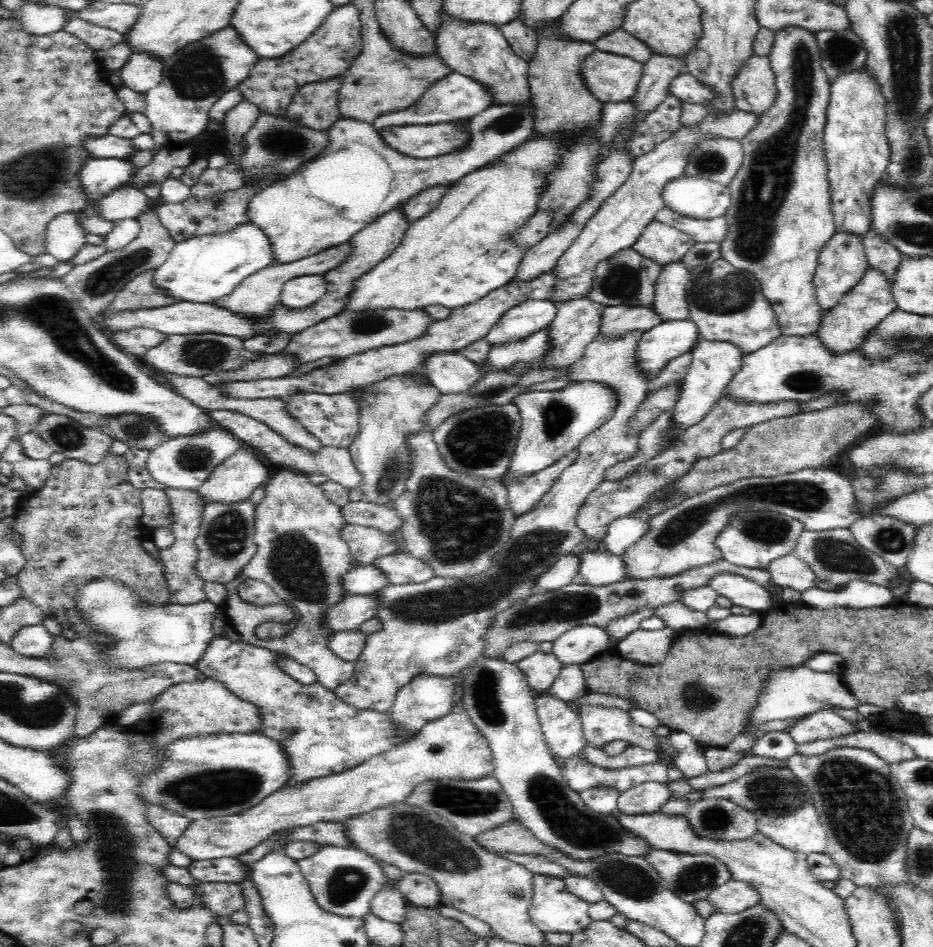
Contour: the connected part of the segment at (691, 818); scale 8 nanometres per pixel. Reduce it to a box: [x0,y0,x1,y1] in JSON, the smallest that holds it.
[684,798,758,842]

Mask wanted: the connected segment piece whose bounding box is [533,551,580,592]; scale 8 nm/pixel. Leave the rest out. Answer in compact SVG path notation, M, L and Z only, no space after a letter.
M575 552L560 556L560 558L536 578L533 588L536 592L553 591L578 581L580 559Z

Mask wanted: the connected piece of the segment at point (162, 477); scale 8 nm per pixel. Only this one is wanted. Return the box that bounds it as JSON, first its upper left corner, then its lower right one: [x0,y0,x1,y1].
[147,426,243,491]

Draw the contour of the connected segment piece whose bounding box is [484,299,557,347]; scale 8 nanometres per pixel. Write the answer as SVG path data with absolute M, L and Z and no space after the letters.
M531 299L508 310L484 338L490 344L524 340L538 330L549 328L557 315L557 305L548 299Z

